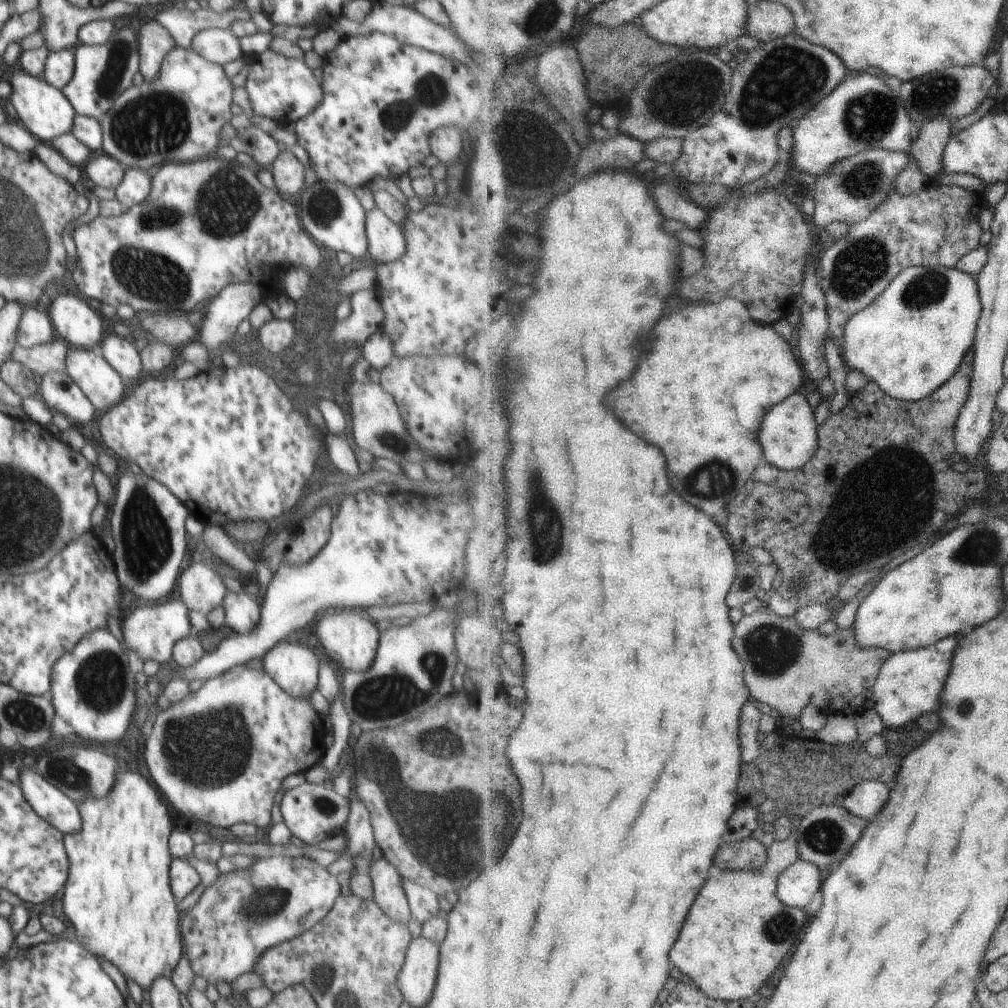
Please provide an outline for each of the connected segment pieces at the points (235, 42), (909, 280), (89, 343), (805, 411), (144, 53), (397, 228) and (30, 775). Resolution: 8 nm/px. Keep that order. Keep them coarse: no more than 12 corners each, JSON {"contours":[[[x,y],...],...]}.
{"contours":[[[211,28],[191,47],[204,60],[224,66],[242,57],[231,29]],[[910,267],[850,320],[850,370],[924,400],[972,350],[971,274]],[[56,294],[48,316],[72,346],[104,338],[103,315],[82,297]],[[806,394],[766,416],[765,461],[786,471],[818,454],[821,426]],[[157,20],[138,30],[139,72],[158,78],[165,56],[176,48]],[[382,210],[366,212],[368,253],[379,263],[406,250],[403,227]],[[23,766],[26,802],[62,834],[82,830],[75,801]]]}

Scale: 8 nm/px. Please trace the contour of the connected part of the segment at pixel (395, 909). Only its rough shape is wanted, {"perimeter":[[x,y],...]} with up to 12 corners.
{"perimeter":[[371,863],[372,899],[407,925],[411,910],[397,868]]}

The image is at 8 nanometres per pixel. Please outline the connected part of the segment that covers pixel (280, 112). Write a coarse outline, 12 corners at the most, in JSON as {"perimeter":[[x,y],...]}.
{"perimeter":[[251,56],[245,88],[254,116],[284,126],[320,106],[304,61]]}

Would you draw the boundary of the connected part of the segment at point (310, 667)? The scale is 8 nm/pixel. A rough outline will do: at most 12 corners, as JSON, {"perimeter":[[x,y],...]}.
{"perimeter":[[282,640],[261,660],[293,699],[318,684],[314,650]]}

